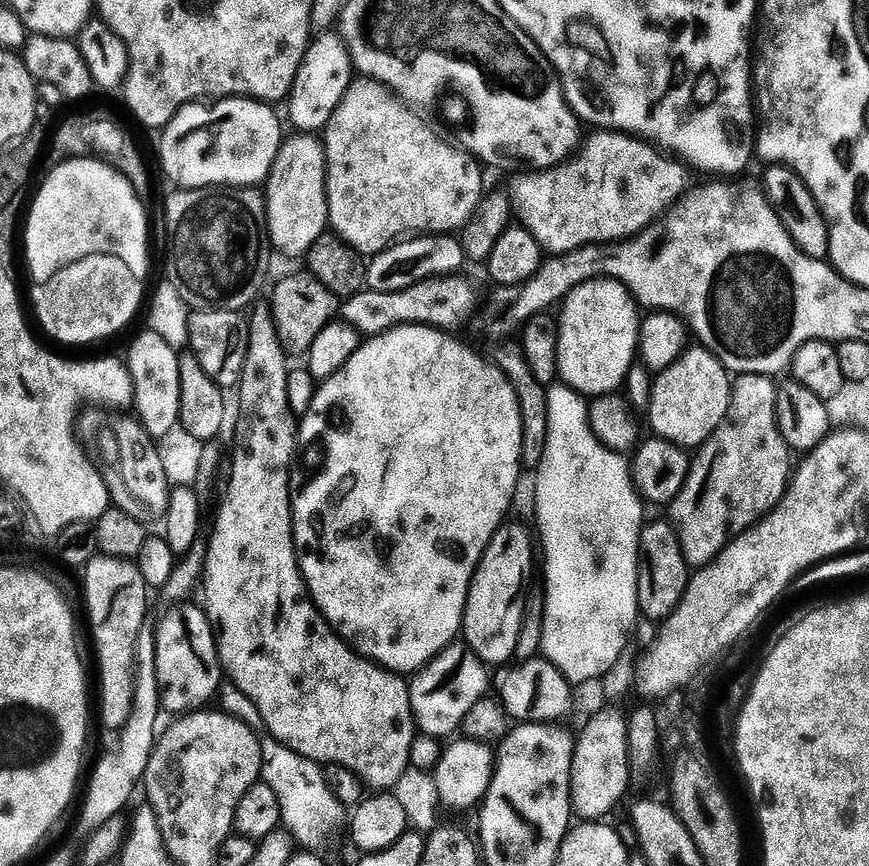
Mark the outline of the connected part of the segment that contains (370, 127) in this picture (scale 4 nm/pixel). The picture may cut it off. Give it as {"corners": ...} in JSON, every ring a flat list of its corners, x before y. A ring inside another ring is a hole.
{"corners":[[369,78,357,79,349,86,348,92,342,98,338,110,330,118,327,128,322,132,324,157,328,159,328,177,326,178,326,190,328,191,328,223,331,231,339,236,345,244,348,244,365,258,371,258,386,251,391,244,397,243,401,238,411,237,413,234,456,234,471,220,473,214,480,209,480,201,486,195,484,188,484,172,481,161,469,152,455,148,443,135,431,132,417,113,407,108,396,99,389,89,385,88,377,80]]}

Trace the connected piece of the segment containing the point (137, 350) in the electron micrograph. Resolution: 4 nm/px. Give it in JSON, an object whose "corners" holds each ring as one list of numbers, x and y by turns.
{"corners":[[144,330,144,333,133,342,128,348,126,363,129,375,132,378,132,400,136,404,136,412,139,423,148,432,153,440,159,442,164,435,169,434,180,422,180,387,178,386,178,352,172,348,163,338,158,338,151,330]]}

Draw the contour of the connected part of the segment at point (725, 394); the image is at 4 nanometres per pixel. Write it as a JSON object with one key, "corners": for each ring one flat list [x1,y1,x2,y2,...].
{"corners":[[703,346,689,347,683,355,678,357,666,371,659,373,652,384,652,397,648,400,648,420,657,437,662,440,669,440,671,444,685,450,699,449,701,444,707,442,718,430,718,426,726,418,730,398,732,397,733,377,720,364,719,358,708,352]]}

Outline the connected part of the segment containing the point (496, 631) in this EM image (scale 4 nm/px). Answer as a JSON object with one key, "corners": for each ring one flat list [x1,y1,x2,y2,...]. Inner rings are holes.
{"corners":[[505,522,492,536,492,541,486,546,480,564,476,568,472,585,468,591,468,608,464,611,462,640,485,666,493,666,492,664,500,664,496,666,507,665,516,655,515,647,518,646,519,631,522,630,523,624,525,593,533,579,533,577,531,578,532,563,535,560,537,563,538,560,537,553,536,556,532,553,532,544,534,548,533,533,531,536,520,524]]}

